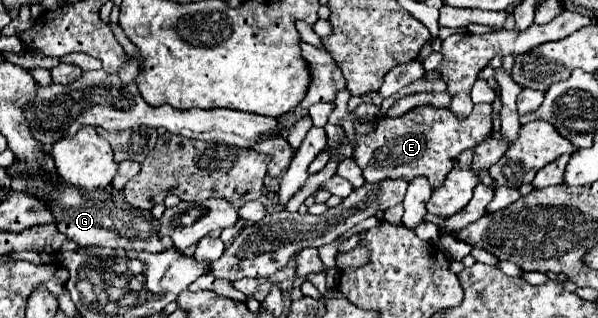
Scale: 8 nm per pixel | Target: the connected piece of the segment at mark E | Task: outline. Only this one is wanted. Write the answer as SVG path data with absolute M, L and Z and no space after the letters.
M482 103L474 105L474 111L468 119L456 119L448 109L436 107L418 107L400 115L396 119L382 117L376 123L376 129L368 135L356 135L356 145L350 145L348 135L342 137L338 147L326 145L326 153L330 157L338 157L344 161L352 157L362 169L362 177L366 183L378 183L382 179L414 179L426 177L430 185L436 189L442 185L446 173L454 167L458 155L466 149L480 145L492 131L492 105Z

